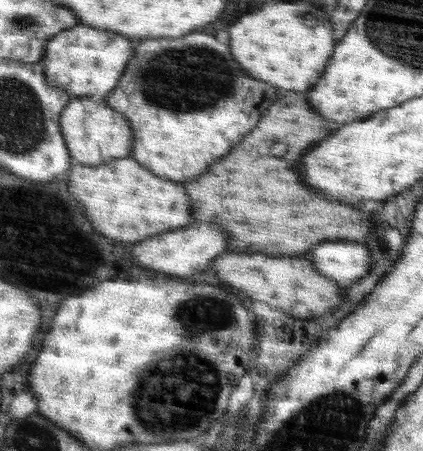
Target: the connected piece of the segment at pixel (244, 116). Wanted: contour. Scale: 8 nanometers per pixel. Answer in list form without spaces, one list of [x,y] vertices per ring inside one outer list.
[[[189,33],[185,37],[158,37],[138,41],[135,57],[125,65],[117,85],[105,97],[107,106],[125,114],[133,128],[130,155],[153,174],[171,181],[195,181],[223,156],[228,155],[257,123],[264,110],[275,103],[275,85],[253,79],[233,59],[229,43],[217,41],[209,33]]]

